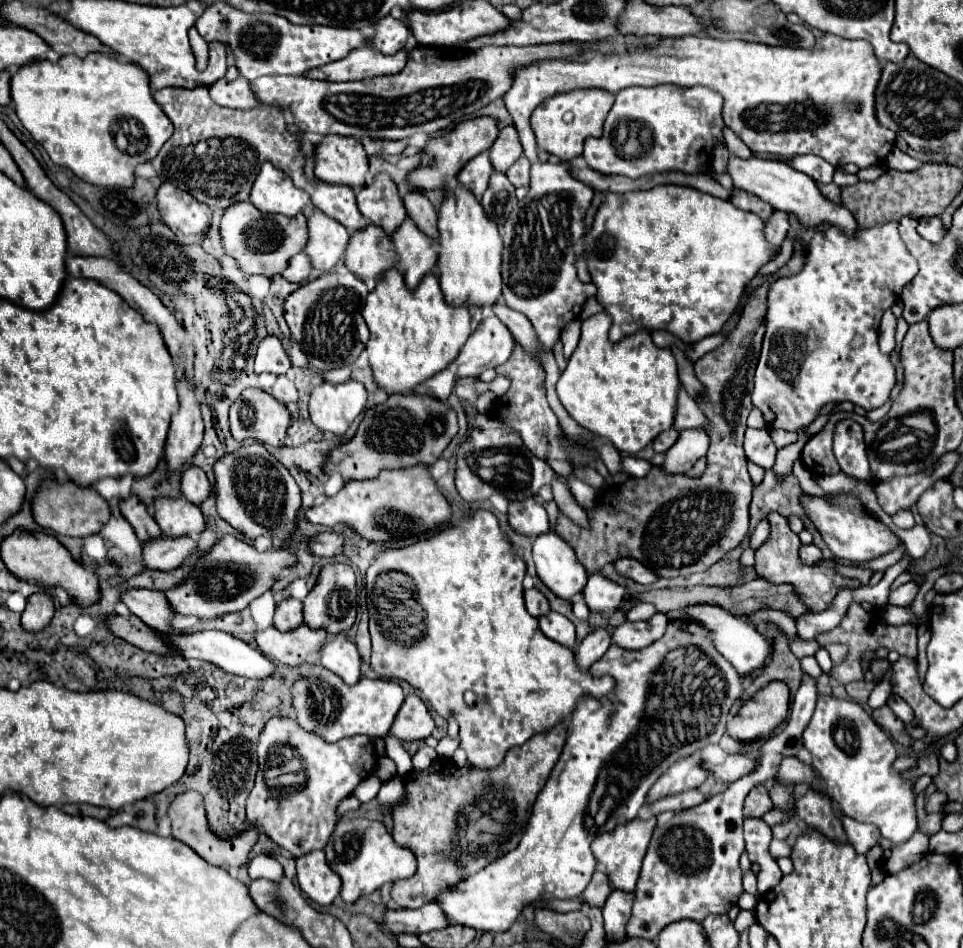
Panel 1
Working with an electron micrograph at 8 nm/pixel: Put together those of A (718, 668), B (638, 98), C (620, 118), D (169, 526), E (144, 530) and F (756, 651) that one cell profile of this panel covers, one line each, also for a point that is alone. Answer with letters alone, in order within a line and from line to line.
A
B C
D
E
F

